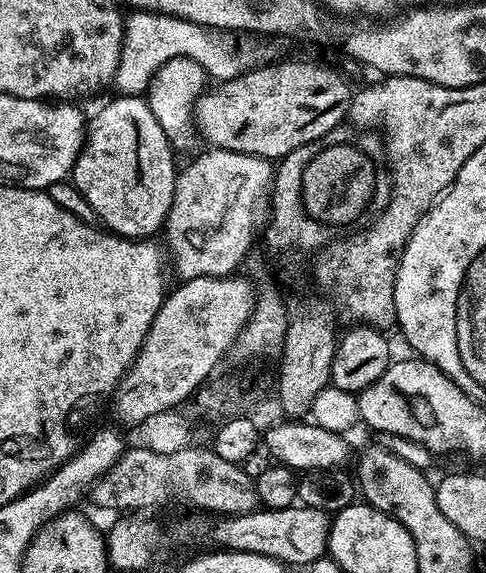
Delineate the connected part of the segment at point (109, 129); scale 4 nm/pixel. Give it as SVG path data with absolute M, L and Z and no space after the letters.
M120 94L115 98L87 121L84 145L72 167L70 183L94 206L105 229L125 238L152 238L168 218L177 157L143 95Z

